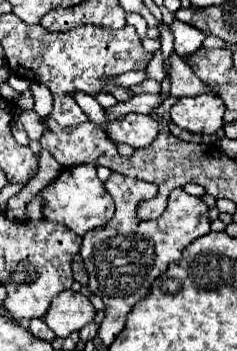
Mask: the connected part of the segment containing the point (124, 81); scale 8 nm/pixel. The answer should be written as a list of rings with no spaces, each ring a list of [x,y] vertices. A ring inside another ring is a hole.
[[[140,70],[140,72],[128,72],[128,74],[122,74],[122,78],[120,78],[120,76],[116,78],[116,82],[118,82],[120,86],[132,86],[132,84],[144,82],[146,78],[148,78],[148,72],[146,72],[146,70]]]

